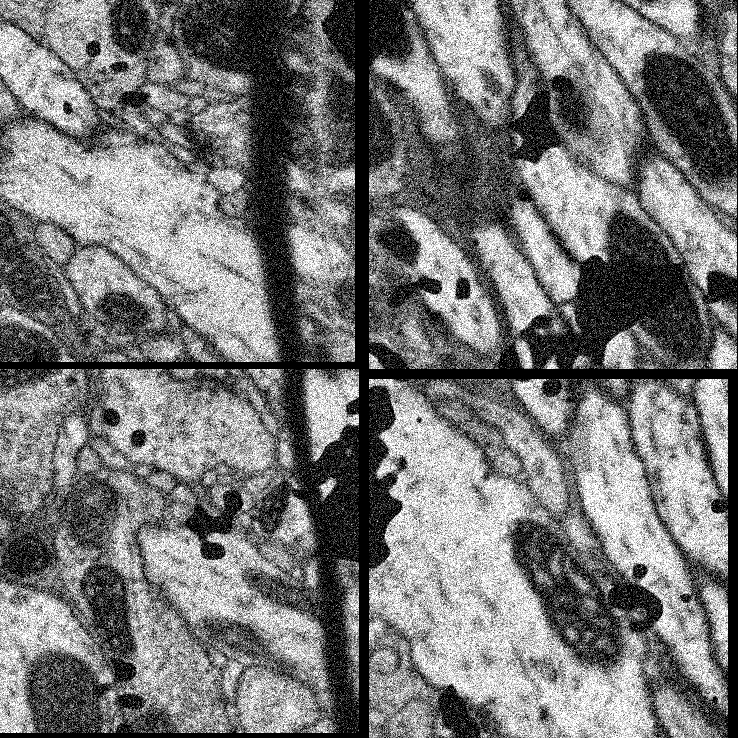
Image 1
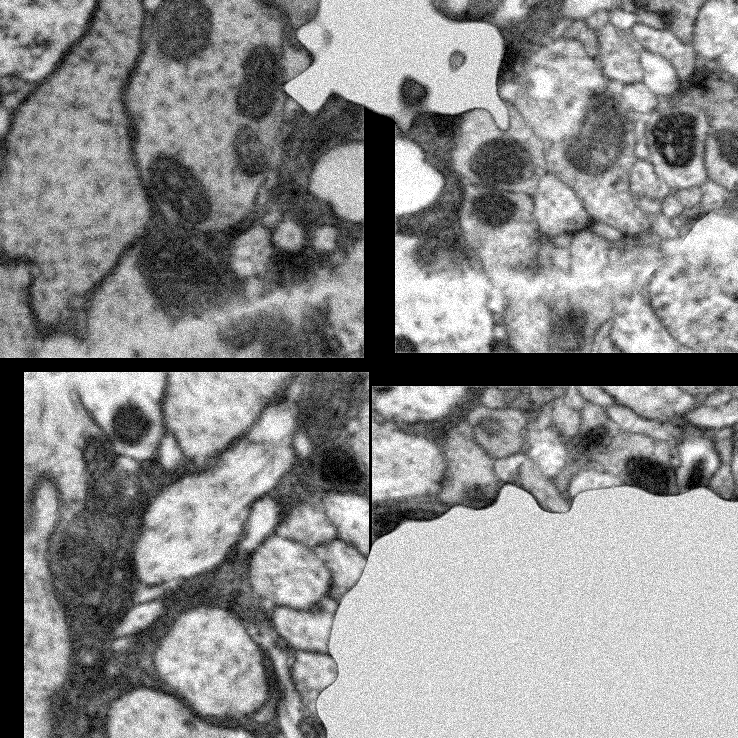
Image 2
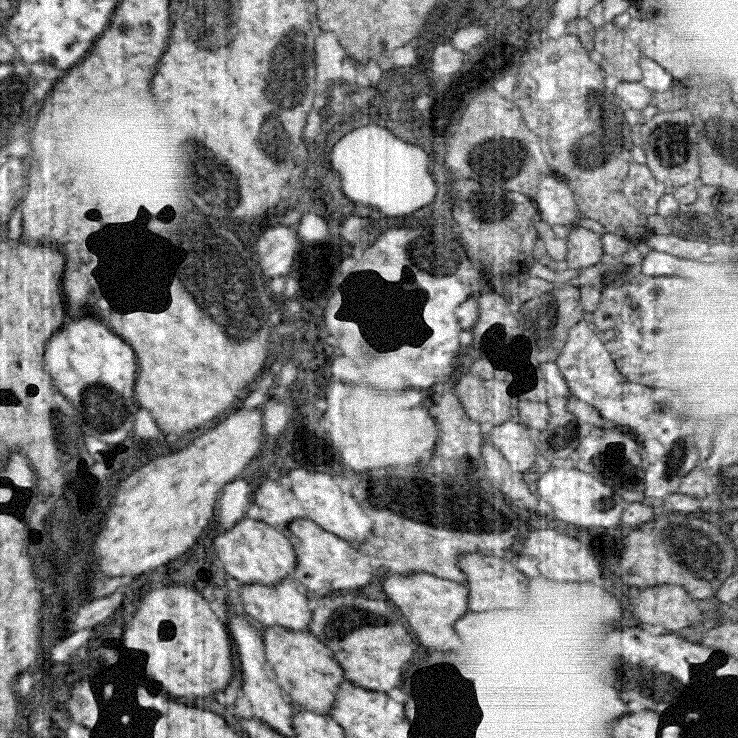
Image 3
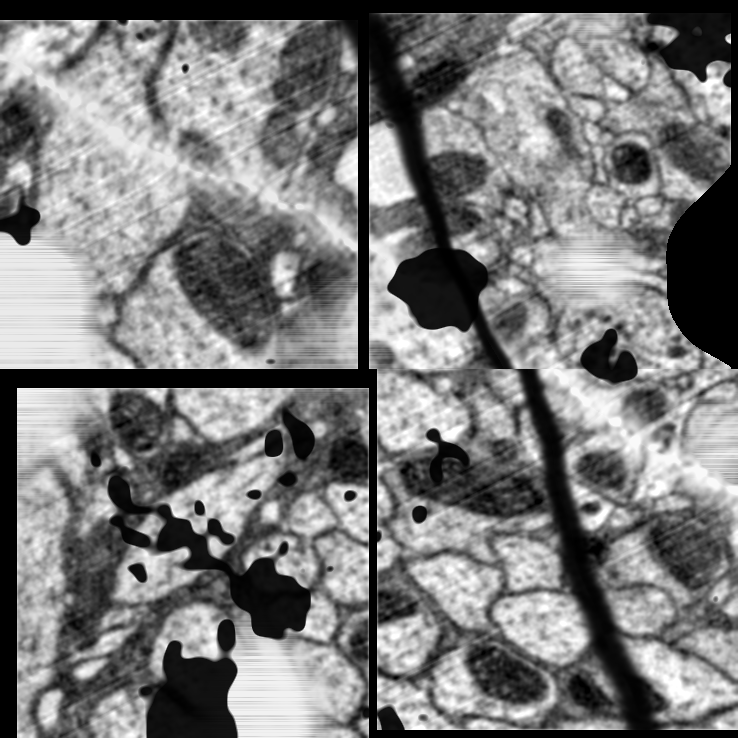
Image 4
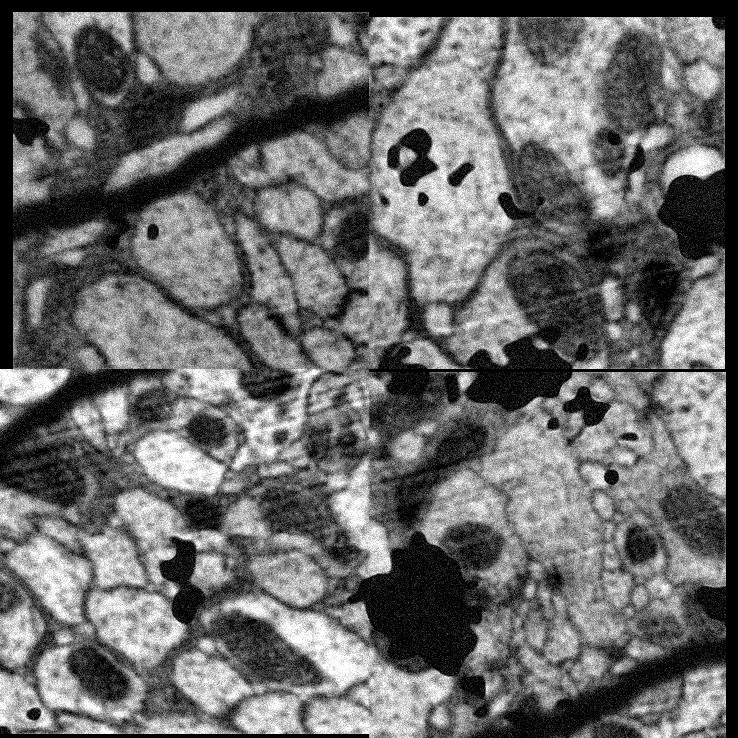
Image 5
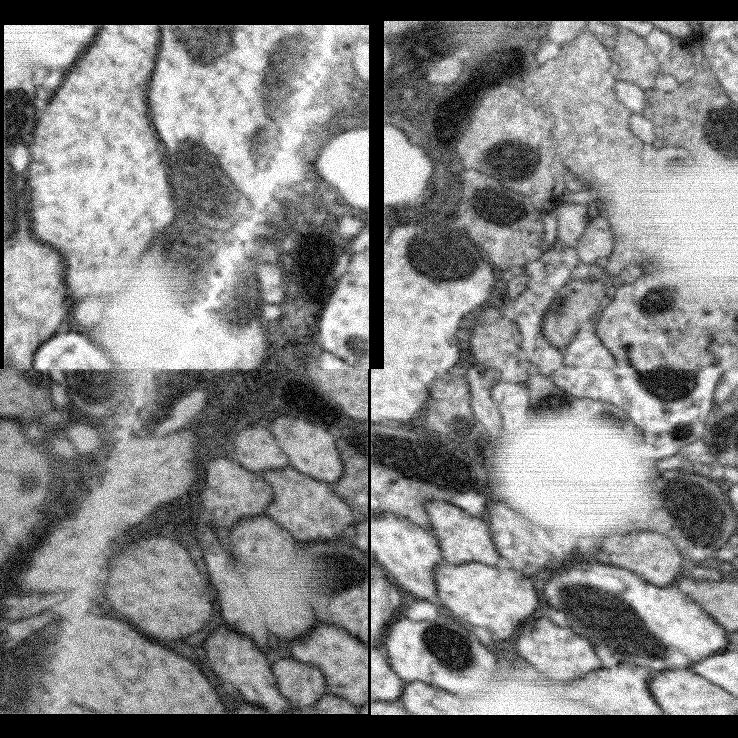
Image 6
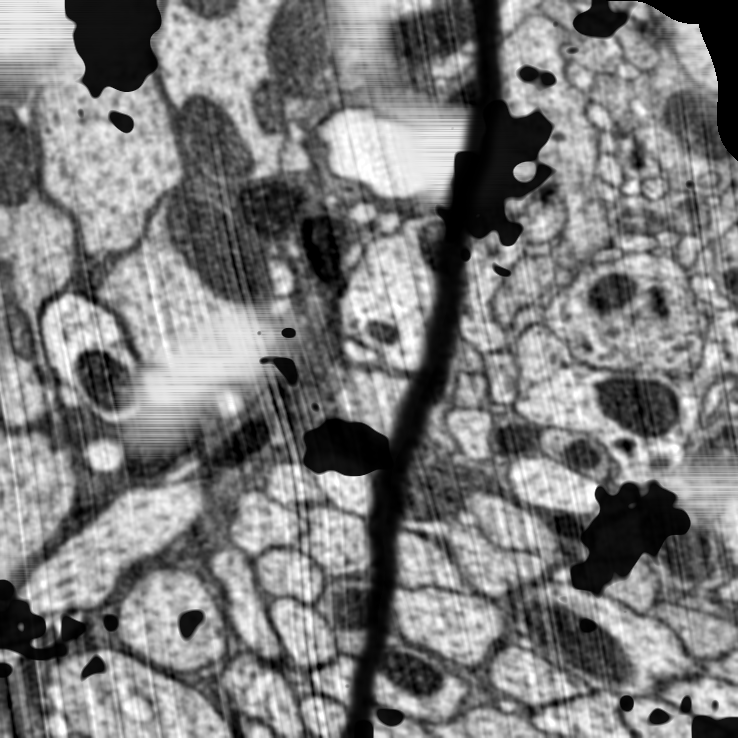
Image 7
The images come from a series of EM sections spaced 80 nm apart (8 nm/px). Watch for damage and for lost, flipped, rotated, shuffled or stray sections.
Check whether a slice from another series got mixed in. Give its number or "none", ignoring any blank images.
1

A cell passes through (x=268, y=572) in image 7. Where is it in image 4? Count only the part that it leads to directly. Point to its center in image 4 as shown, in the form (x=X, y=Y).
(x=314, y=617)

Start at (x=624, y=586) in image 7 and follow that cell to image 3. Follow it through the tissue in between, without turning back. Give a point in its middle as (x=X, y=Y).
(x=668, y=607)

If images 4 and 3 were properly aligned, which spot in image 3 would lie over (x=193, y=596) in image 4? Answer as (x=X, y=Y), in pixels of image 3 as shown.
(x=162, y=575)

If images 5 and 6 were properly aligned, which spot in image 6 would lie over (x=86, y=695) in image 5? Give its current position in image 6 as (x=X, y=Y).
(x=445, y=671)

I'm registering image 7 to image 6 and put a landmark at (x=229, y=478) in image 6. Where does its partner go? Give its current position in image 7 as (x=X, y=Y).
(x=267, y=519)

